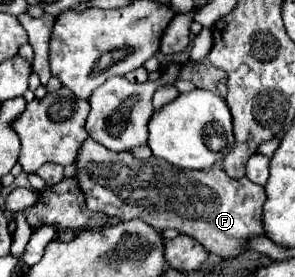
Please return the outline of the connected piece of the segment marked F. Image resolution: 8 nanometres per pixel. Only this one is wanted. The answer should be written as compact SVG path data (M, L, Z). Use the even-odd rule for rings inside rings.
M92 138L84 142L78 154L76 176L84 190L86 206L90 210L98 210L108 216L118 216L120 220L142 218L144 222L150 222L150 226L162 230L178 228L182 234L196 238L198 242L202 242L202 246L206 246L206 250L218 254L220 258L234 258L240 254L240 250L246 248L248 238L264 236L260 226L260 216L262 216L262 206L266 202L266 194L262 186L249 181L246 176L232 179L224 170L215 167L208 170L180 170L154 156L146 160L138 160L128 152L112 152L102 144L94 142Z

